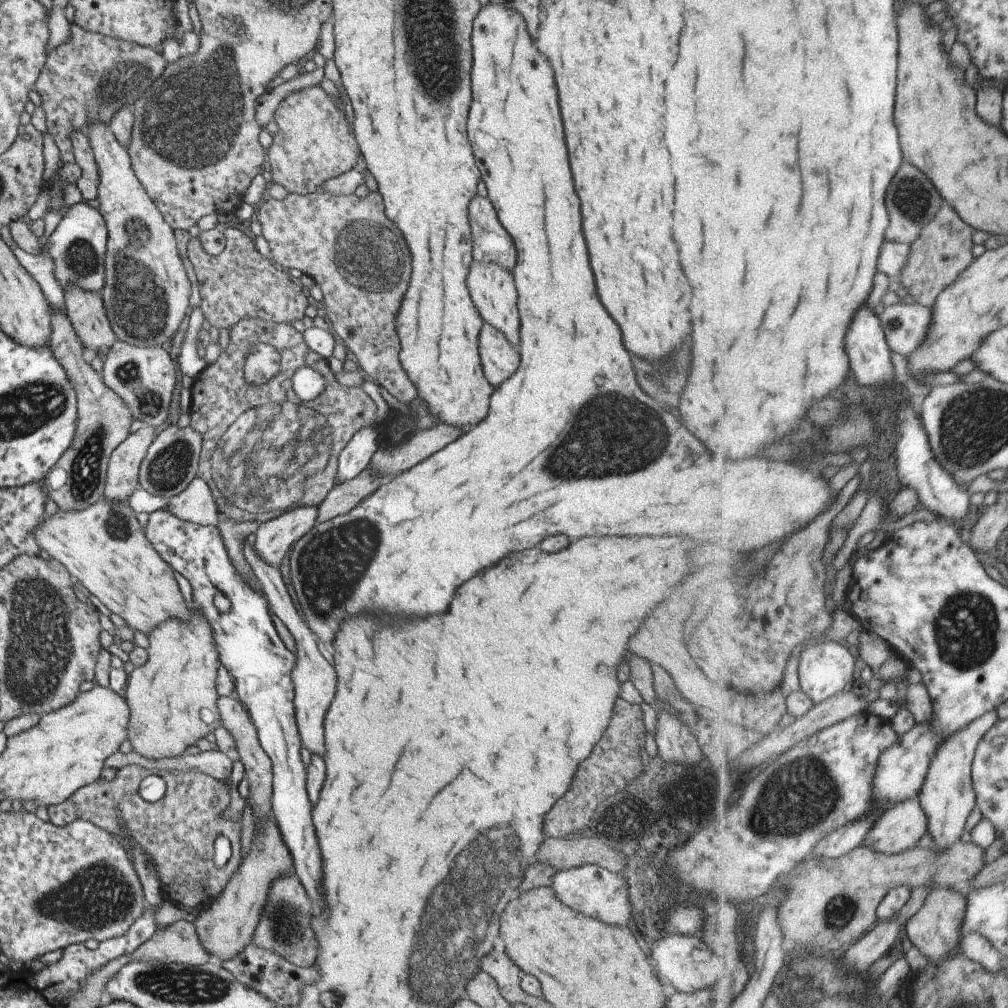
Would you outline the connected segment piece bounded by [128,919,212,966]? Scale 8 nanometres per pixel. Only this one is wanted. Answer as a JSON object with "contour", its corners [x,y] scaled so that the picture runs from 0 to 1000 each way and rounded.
{"contour":[[[182,912],[158,921],[132,945],[128,953],[158,953],[183,957],[200,957],[210,953],[210,949],[198,938],[192,918]]]}

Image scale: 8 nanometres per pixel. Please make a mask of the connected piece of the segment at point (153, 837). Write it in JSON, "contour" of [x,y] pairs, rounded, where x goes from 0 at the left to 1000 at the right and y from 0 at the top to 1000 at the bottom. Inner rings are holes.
{"contour":[[[124,759],[122,761],[118,760],[118,764],[116,764],[114,770],[112,771],[112,774],[102,775],[100,772],[98,772],[98,774],[92,775],[90,778],[77,782],[74,786],[72,786],[70,790],[67,790],[63,796],[60,796],[59,798],[56,799],[49,799],[47,801],[48,814],[51,815],[51,817],[60,820],[68,817],[69,815],[72,815],[74,813],[82,813],[90,815],[90,817],[93,817],[98,821],[101,821],[102,823],[105,823],[108,827],[117,827],[118,829],[122,829],[123,831],[123,828],[119,827],[119,819],[122,818],[124,820],[124,823],[128,826],[128,829],[140,840],[140,843],[143,843],[147,847],[148,853],[155,859],[156,871],[158,872],[158,877],[160,879],[160,887],[162,888],[162,891],[164,891],[165,895],[170,894],[171,896],[174,896],[175,898],[181,900],[186,899],[191,902],[195,907],[195,905],[197,905],[199,901],[203,900],[205,897],[207,897],[207,895],[213,893],[215,888],[218,888],[219,883],[221,883],[221,880],[224,878],[224,875],[227,873],[227,870],[236,860],[238,854],[238,846],[237,846],[238,815],[236,816],[229,815],[228,813],[224,813],[223,812],[219,811],[219,806],[223,804],[223,801],[227,796],[226,780],[227,780],[227,773],[223,777],[220,777],[219,775],[212,773],[210,770],[192,764],[179,765],[179,764],[162,764],[162,763],[144,763],[136,759]],[[149,768],[154,768],[154,770],[158,770],[158,772],[160,772],[160,774],[162,774],[162,776],[164,777],[164,785],[162,790],[153,797],[147,797],[145,795],[142,795],[142,793],[140,793],[140,791],[138,791],[138,788],[136,787],[136,782],[138,782],[138,776],[140,776],[142,772],[148,770]],[[215,829],[223,829],[223,831],[227,833],[227,837],[229,840],[229,848],[227,852],[224,854],[223,858],[219,860],[215,860],[211,856],[211,853],[209,852],[211,851],[211,835],[213,835],[213,831],[215,831]]]}

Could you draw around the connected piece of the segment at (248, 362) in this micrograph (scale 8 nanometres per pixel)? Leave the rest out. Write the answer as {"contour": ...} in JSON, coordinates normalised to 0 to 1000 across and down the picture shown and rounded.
{"contour":[[[267,341],[248,345],[241,363],[241,374],[251,384],[264,380],[276,368],[277,350]]]}

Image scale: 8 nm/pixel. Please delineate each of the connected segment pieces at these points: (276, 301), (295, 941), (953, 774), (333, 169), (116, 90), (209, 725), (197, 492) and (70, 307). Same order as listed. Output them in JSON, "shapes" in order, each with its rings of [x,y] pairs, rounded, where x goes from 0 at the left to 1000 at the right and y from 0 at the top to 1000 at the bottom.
{"shapes":[[[[226,226],[221,230],[222,233],[222,245],[221,248],[215,254],[207,254],[197,242],[197,239],[194,236],[188,236],[185,243],[185,253],[187,254],[188,260],[192,268],[192,272],[194,273],[194,277],[196,278],[196,290],[198,292],[198,307],[201,311],[202,315],[207,319],[208,323],[213,323],[213,325],[225,325],[226,327],[232,323],[232,321],[239,316],[259,316],[263,319],[272,319],[272,320],[290,320],[292,317],[299,317],[301,313],[301,308],[305,304],[305,294],[301,291],[300,283],[297,282],[294,278],[291,278],[285,271],[285,269],[280,268],[277,264],[273,266],[271,262],[267,261],[267,259],[260,255],[253,248],[252,239],[243,234],[241,229]]],[[[291,865],[271,872],[266,879],[264,896],[258,903],[250,935],[257,940],[280,948],[291,958],[311,957],[315,940],[313,938],[314,934],[307,917],[307,903],[309,903],[309,897]]],[[[983,704],[972,713],[967,713],[959,721],[944,728],[926,751],[925,760],[921,764],[912,795],[921,807],[921,825],[926,830],[928,841],[937,844],[948,836],[957,824],[959,812],[967,804],[969,789],[964,769],[964,758],[973,733],[990,717],[992,710],[989,704]]],[[[311,84],[289,90],[277,102],[272,115],[276,131],[263,149],[264,168],[270,181],[279,184],[285,192],[309,192],[324,178],[353,165],[356,149],[351,135],[344,129],[340,108],[332,107],[318,86]]],[[[72,22],[67,24],[67,30],[66,33],[70,36],[46,54],[45,63],[33,85],[40,95],[46,131],[53,138],[58,147],[60,159],[63,162],[73,161],[68,135],[71,130],[83,132],[84,125],[89,123],[88,119],[107,125],[109,117],[123,106],[129,108],[134,99],[147,89],[152,79],[166,64],[159,52],[150,47],[83,31],[76,23]]],[[[198,603],[194,605],[194,609],[189,609],[186,616],[177,616],[176,614],[168,614],[160,619],[157,619],[146,631],[147,641],[145,644],[145,656],[136,663],[127,664],[128,670],[126,672],[126,681],[124,681],[124,696],[126,697],[128,703],[128,714],[126,719],[126,730],[125,733],[128,734],[130,738],[130,744],[136,746],[138,750],[142,752],[150,752],[150,754],[157,754],[163,752],[174,752],[184,746],[184,742],[192,739],[197,732],[201,732],[205,726],[212,726],[213,723],[219,720],[219,715],[215,704],[215,688],[213,685],[213,672],[215,662],[218,660],[216,649],[214,648],[214,643],[212,642],[212,635],[210,632],[210,625],[207,623],[203,612],[198,608]]],[[[191,474],[186,484],[182,488],[178,488],[174,492],[171,492],[168,501],[162,503],[161,505],[166,505],[170,507],[176,514],[180,516],[193,519],[196,521],[215,521],[217,516],[219,516],[219,511],[214,505],[214,500],[212,499],[209,487],[207,483],[199,474]]],[[[68,283],[63,288],[64,312],[79,341],[101,354],[114,337],[98,290]]]]}

